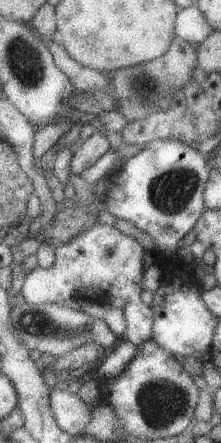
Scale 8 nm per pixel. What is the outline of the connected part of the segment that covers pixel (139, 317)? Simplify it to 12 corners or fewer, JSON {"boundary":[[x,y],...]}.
{"boundary":[[96,223],[21,289],[41,305],[122,298],[124,340],[154,340],[146,248]]}

